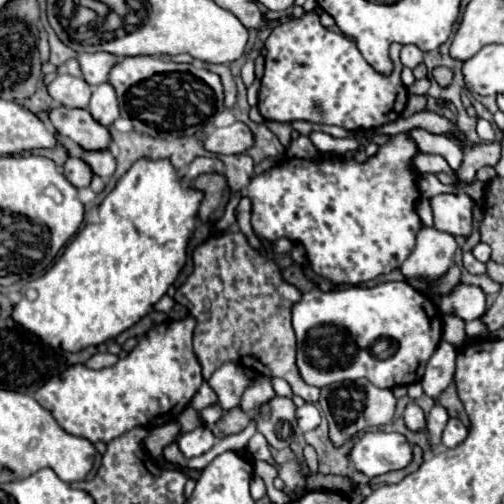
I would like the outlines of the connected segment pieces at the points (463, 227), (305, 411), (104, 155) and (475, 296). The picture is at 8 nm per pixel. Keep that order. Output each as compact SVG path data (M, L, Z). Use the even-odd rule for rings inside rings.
M437 194L429 198L435 228L449 232L453 236L469 236L471 234L471 206L473 200L461 194Z
M307 402L307 404L303 404L301 408L297 408L297 422L299 422L299 428L301 428L303 432L317 428L319 422L321 422L321 416L319 416L317 406Z
M105 150L105 152L83 152L81 156L97 176L101 176L101 178L111 178L113 176L115 158L109 150Z
M459 282L443 296L441 308L453 308L453 314L459 312L461 318L479 318L485 312L485 292L479 286Z

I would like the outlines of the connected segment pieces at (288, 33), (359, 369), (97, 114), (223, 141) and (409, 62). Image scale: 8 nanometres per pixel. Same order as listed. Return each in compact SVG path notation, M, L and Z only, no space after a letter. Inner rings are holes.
M305 12L289 24L275 26L265 40L265 50L267 62L259 90L259 112L265 120L307 120L361 132L399 118L405 108L407 90L399 78L401 44L391 44L393 72L385 76L367 64L351 38L323 28L315 12Z
M381 282L373 288L347 286L331 292L313 288L303 292L301 300L293 304L291 314L297 334L299 374L317 388L357 378L367 378L381 388L419 382L443 334L439 306L407 282ZM383 338L389 340L385 350Z
M99 84L93 88L93 96L87 110L103 126L111 126L119 118L119 104L111 84Z
M235 122L225 128L215 128L205 140L205 150L213 154L239 154L249 150L253 144L253 134L243 122Z
M403 46L403 50L401 50L401 62L407 68L415 68L417 64L423 62L423 52L417 46Z

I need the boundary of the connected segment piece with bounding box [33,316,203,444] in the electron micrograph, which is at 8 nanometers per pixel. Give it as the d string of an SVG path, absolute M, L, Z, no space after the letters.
M191 316L153 326L133 352L115 366L91 370L85 364L73 364L65 372L51 376L33 398L53 414L67 434L87 438L93 444L107 444L135 426L153 428L175 422L189 406L199 384L203 384L201 366L191 348L193 328L195 320Z

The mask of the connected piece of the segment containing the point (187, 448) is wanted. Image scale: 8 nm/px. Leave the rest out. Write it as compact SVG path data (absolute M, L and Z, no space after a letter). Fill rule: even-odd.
M199 426L187 434L181 434L177 444L185 458L193 458L193 456L201 456L203 452L207 452L215 444L215 436L209 428Z

